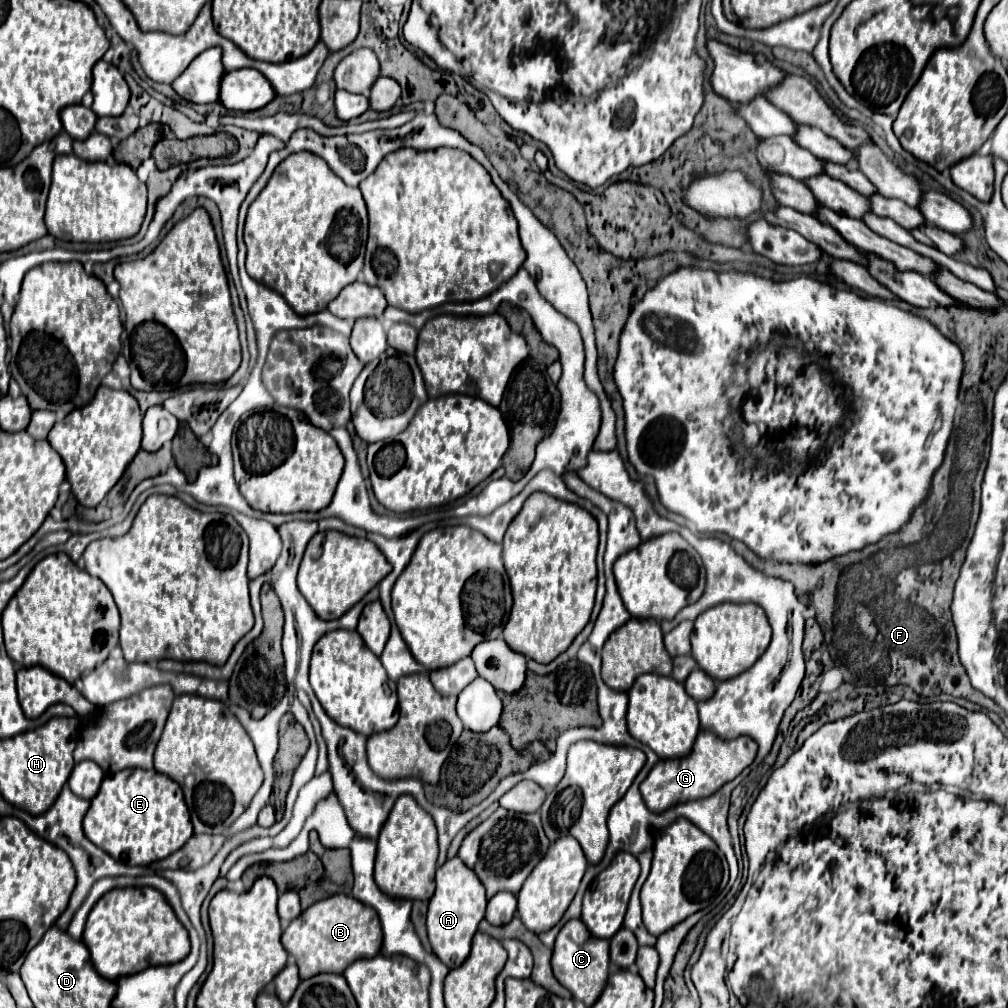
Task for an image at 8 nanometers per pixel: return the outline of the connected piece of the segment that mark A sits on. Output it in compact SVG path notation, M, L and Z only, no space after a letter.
M458 856L446 860L436 870L436 892L428 904L426 926L434 954L448 968L456 968L468 958L472 936L476 934L478 924L484 918L484 910L486 910L486 890L480 884L476 872L472 872Z

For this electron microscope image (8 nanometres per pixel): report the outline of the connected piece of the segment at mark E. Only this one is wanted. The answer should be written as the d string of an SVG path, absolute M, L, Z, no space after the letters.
M126 768L116 774L108 774L104 778L100 792L94 796L84 816L84 834L88 836L90 842L94 842L98 848L108 852L118 862L130 866L140 866L140 864L144 866L180 850L186 844L186 840L192 836L192 822L188 816L188 806L184 804L184 794L180 784L176 784L168 776L162 776L156 770Z

